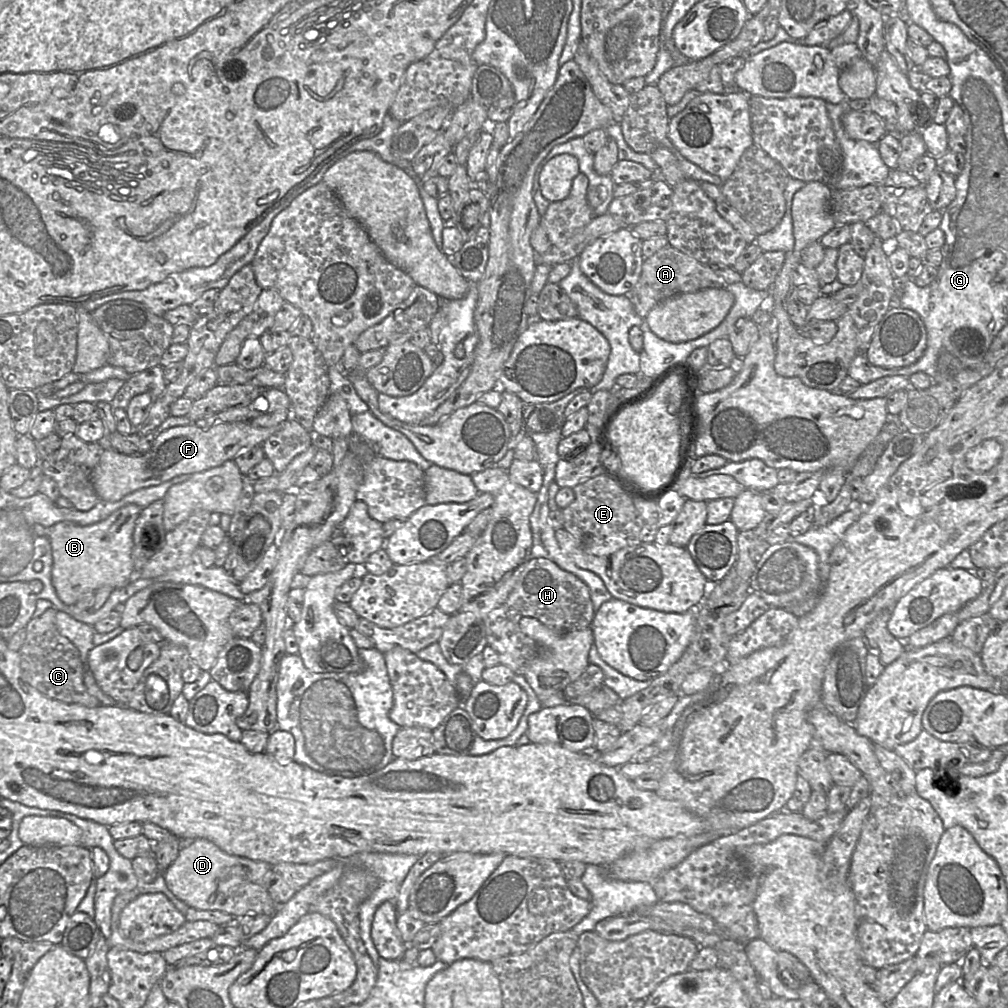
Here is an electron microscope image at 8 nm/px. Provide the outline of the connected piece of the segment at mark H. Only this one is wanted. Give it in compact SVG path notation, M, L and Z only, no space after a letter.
M532 558L521 572L506 601L484 618L487 644L499 656L500 664L524 675L528 663L538 654L534 640L520 629L522 617L532 617L557 634L591 627L595 611L588 586L574 574L546 558Z

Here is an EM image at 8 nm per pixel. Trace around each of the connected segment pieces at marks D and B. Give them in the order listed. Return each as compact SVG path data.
M205 838L180 841L182 848L178 857L162 875L168 889L188 907L221 911L233 917L246 914L272 916L276 912L278 906L266 890L270 864L228 854Z
M136 504L125 505L95 524L81 526L71 521L61 521L50 527L35 525L37 535L46 537L52 548L52 584L59 599L74 605L87 592L102 586L122 588L132 581L133 531L142 508Z

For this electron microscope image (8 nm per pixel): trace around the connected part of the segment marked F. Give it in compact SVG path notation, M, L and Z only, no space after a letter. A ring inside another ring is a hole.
M247 421L221 423L208 429L193 423L176 426L155 436L150 450L140 456L129 456L112 449L104 449L98 464L93 468L90 480L100 501L116 502L139 489L157 486L179 475L192 475L234 460L242 452L261 446L279 425L255 427Z

